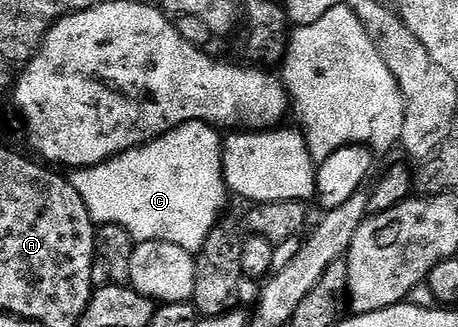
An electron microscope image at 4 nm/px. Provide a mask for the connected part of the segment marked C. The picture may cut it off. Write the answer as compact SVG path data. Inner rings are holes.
M191 120L98 166L75 169L70 179L97 225L117 224L130 233L133 241L165 240L195 254L221 223L220 215L230 199L223 176L223 150L222 136L217 129L203 120Z

